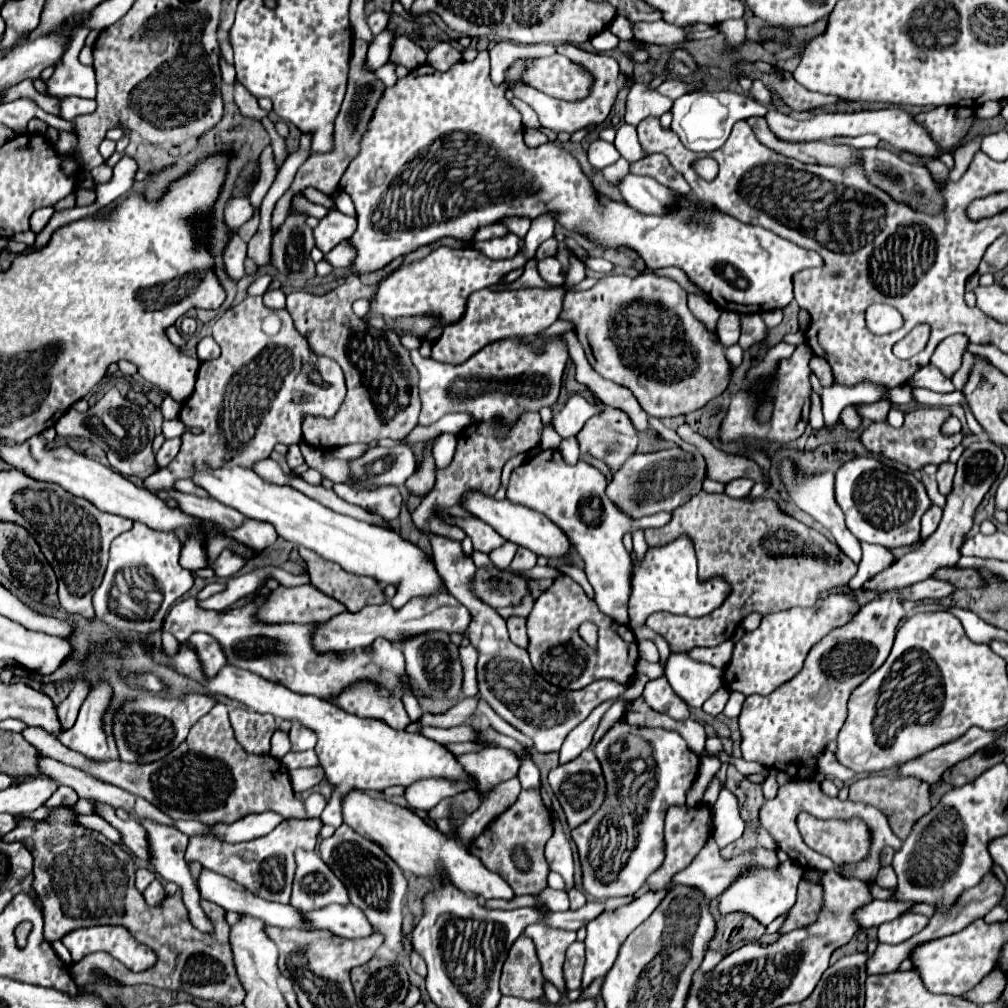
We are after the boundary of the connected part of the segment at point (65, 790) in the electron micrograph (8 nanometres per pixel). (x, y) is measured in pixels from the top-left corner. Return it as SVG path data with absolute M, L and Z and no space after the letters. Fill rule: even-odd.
M61 785L55 791L55 793L44 804L47 808L53 808L55 806L74 805L79 800L77 793L68 786Z

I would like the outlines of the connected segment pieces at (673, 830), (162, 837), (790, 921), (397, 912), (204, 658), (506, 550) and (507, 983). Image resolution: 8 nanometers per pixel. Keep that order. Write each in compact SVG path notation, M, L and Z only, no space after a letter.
M703 804L695 806L695 808L687 808L687 806L673 806L667 812L665 818L665 862L661 864L661 868L657 868L649 878L647 884L651 888L663 888L665 884L669 884L669 880L673 878L675 872L679 872L681 868L685 868L695 854L703 848L707 836L713 830L713 820L711 820L711 810Z
M141 820L139 824L141 824L141 826L145 828L145 832L147 832L149 864L151 864L151 868L153 868L153 872L157 872L163 880L173 882L173 884L181 890L181 898L183 898L183 904L185 904L185 908L187 908L187 912L189 912L191 924L193 924L199 932L211 934L211 932L213 932L213 924L211 924L209 916L205 914L205 910L199 906L201 896L199 896L199 890L197 890L197 886L195 886L195 882L193 882L188 864L185 862L185 858L183 858L185 848L187 848L187 836L185 836L183 832L179 832L177 828L173 828L173 826L157 824L157 822L153 822L153 820Z
M803 878L799 884L799 890L797 890L797 902L787 912L785 922L781 924L781 928L777 932L787 934L795 928L805 928L805 926L813 924L819 914L819 906L821 906L821 888L817 888L815 882L809 882Z
M341 824L331 838L321 840L321 858L341 878L349 892L349 900L361 908L375 930L385 934L385 946L393 954L403 954L401 944L401 920L403 920L403 896L407 892L407 880L401 868L375 844L361 838L353 828Z
M197 632L189 638L189 642L195 646L201 664L203 664L203 672L207 672L207 676L215 676L225 664L225 652L221 648L221 644L217 644L217 640L213 640L213 636Z
M503 544L501 548L493 550L493 552L489 554L489 558L491 558L491 562L493 562L495 566L499 566L499 568L507 568L507 566L511 564L511 560L513 560L517 548L519 548L517 544Z
M519 936L503 964L501 992L505 996L537 1000L544 995L544 981L533 940Z

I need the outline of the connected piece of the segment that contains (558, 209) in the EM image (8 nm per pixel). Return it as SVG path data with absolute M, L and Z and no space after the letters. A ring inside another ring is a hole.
M489 50L479 52L473 62L457 62L447 72L421 64L393 88L387 88L369 130L361 140L359 156L351 160L339 182L339 188L353 198L359 222L357 232L349 240L355 248L351 270L357 276L377 272L395 258L407 256L407 252L415 252L417 248L441 238L455 238L473 244L475 232L481 226L497 224L511 216L533 222L545 214L551 214L565 230L577 232L597 246L609 250L633 250L651 270L667 266L681 268L721 310L739 314L785 308L793 300L793 274L823 264L817 252L805 250L761 226L729 218L715 206L695 198L675 198L665 216L645 216L623 202L611 200L593 186L577 158L565 148L553 142L529 148L523 142L521 114L505 98L509 88L511 82L491 82Z

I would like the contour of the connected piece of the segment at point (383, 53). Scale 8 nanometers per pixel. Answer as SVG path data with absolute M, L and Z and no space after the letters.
M391 30L381 32L379 36L375 36L375 42L369 46L369 52L367 52L367 66L371 70L381 68L389 60L389 54L391 54L389 44L391 44L391 40L393 40Z

